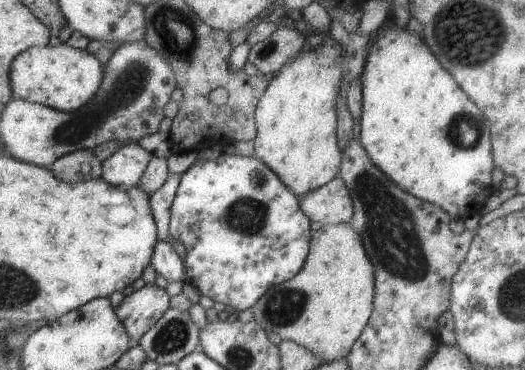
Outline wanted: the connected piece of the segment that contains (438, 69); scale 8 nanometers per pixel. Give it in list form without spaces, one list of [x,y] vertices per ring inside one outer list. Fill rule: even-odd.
[[[393,20],[372,35],[374,38],[369,38],[366,44],[367,54],[360,75],[362,94],[359,119],[359,142],[370,161],[400,190],[422,202],[438,206],[448,214],[449,220],[463,221],[480,214],[487,197],[495,190],[491,180],[491,131],[486,118],[451,75],[444,71],[420,35],[410,34],[406,27],[396,26]]]

